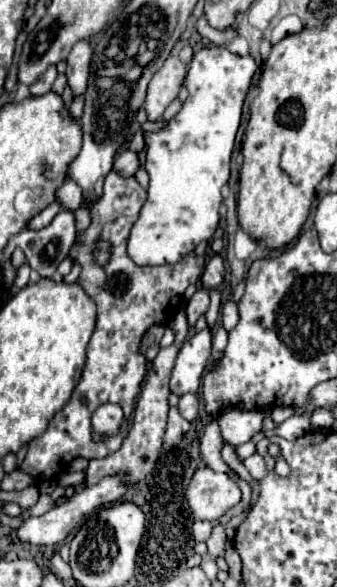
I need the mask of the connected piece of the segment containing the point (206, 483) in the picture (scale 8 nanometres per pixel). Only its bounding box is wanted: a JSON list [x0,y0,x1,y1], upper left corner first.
[186,466,242,520]

